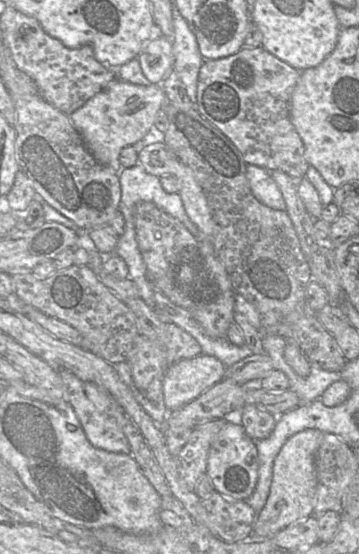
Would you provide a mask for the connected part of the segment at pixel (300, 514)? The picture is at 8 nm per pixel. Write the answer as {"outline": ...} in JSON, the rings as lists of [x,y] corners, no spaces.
{"outline":[[[305,429],[284,443],[274,460],[270,492],[265,506],[256,515],[252,536],[273,537],[278,531],[313,514],[317,488],[315,453],[323,434],[318,429]]]}

